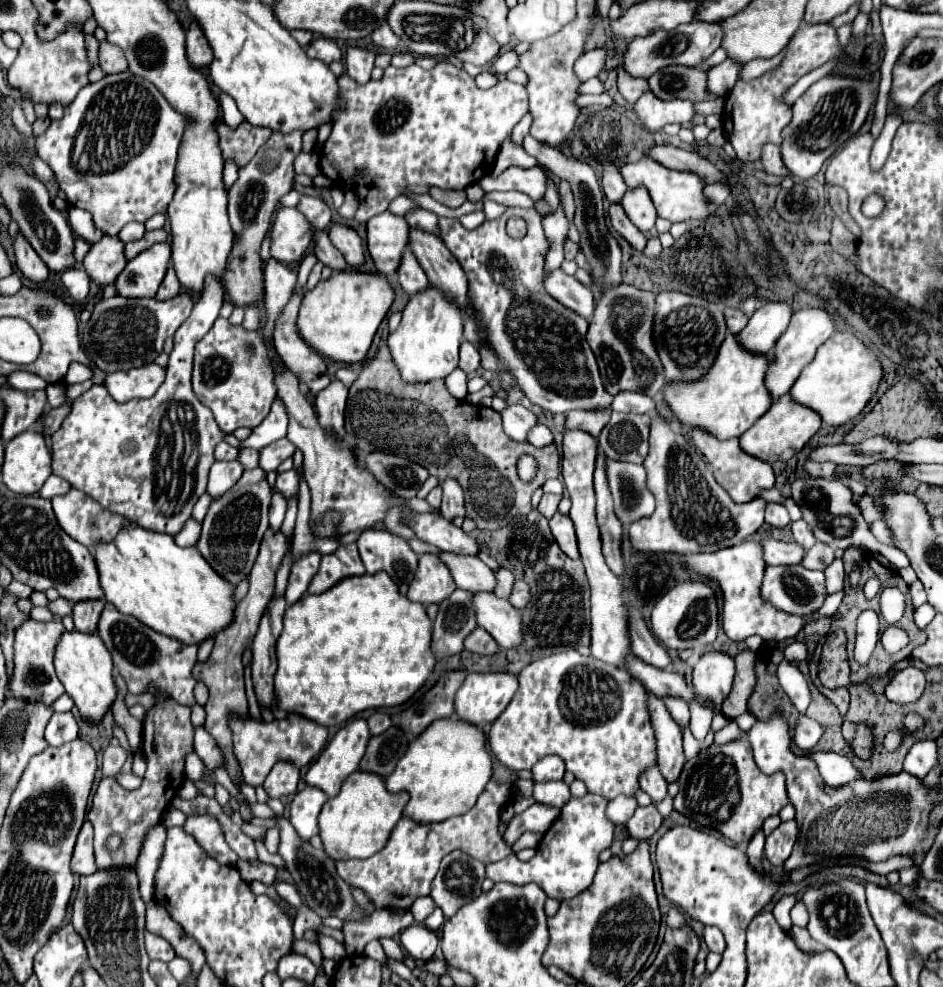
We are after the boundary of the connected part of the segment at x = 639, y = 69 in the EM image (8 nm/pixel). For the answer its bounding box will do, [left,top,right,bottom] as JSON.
[622,21,722,79]

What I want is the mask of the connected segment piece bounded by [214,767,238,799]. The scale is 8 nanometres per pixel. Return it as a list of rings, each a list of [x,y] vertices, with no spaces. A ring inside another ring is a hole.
[[[216,767],[216,771],[214,771],[214,777],[216,777],[216,779],[214,779],[216,783],[220,783],[222,787],[226,787],[226,789],[228,789],[228,793],[232,793],[232,795],[238,799],[238,789],[234,787],[234,783],[230,781],[228,773],[226,773],[222,767]]]

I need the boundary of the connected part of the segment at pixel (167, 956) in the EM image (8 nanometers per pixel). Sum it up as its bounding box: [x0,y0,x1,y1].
[146,933,176,963]

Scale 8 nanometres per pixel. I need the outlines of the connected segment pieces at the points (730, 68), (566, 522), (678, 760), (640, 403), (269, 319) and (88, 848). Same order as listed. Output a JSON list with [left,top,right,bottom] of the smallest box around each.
[[706,59,742,95],[550,513,578,559],[650,695,686,783],[612,393,654,413],[262,259,296,351],[72,821,96,875]]

